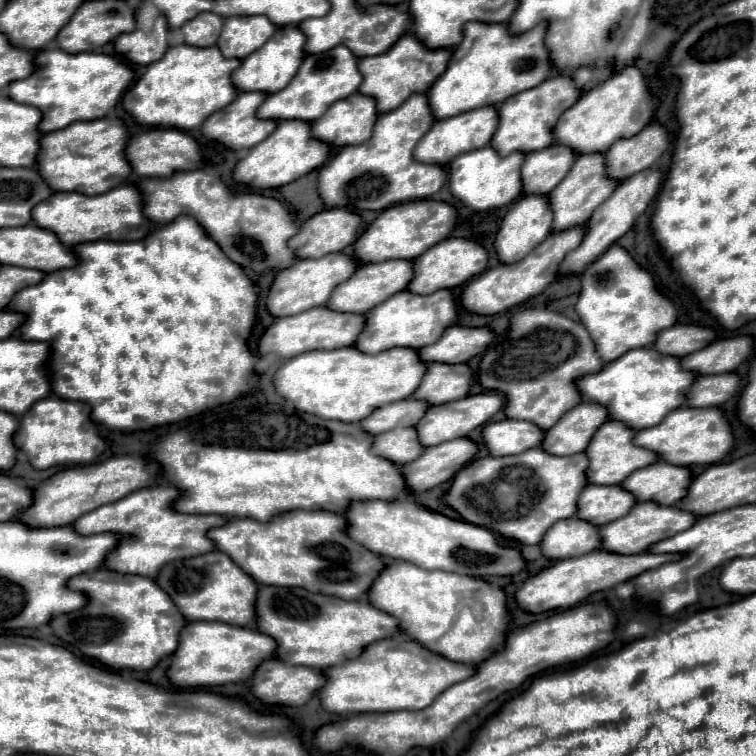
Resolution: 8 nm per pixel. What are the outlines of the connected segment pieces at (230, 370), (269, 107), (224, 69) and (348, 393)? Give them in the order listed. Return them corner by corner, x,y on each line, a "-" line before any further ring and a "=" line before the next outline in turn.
182,215
176,221
172,221
166,227
154,229
146,239
142,241
130,241
130,243
116,243
116,241
92,241
82,243
74,247
74,253
78,257
76,267
60,269
54,273
48,273
46,279
38,285
26,287
16,293
10,307
12,311
24,313
26,321
20,327
20,337
30,341
44,341
52,347
52,359
50,359
50,375
52,375
52,393
60,399
72,399
82,401
92,407
92,419
100,425
106,425
110,429
120,431
148,431
154,427
164,427
170,423
178,423
190,417
196,417
212,407
232,403
244,395
250,393
252,381
256,379
254,365
258,357
250,351
248,339
252,335
254,323
256,323
256,307
258,307
258,289
248,279
248,275
242,271
242,267
236,267
208,235
204,235
204,227
196,223
196,219
=
334,47
320,55
306,55
290,85
266,97
266,101
258,109
258,117
316,121
332,103
336,103
336,99
346,99
348,95
356,93
360,83
362,73
358,71
356,57
352,55
352,51
348,51
348,47
=
176,45
168,53
148,65
146,73
124,93
124,109
142,125
162,125
180,131
190,131
204,123
212,111
220,111
236,99
238,91
232,91
228,75
240,67
240,59
224,59
216,45
212,47
192,47
=
342,347
332,351
308,351
286,361
276,371
276,391
288,399
298,411
318,415
322,419
338,419
358,423
364,415
372,415
376,407
408,399
422,383
428,363
416,359
410,347
394,347
376,355
358,351
356,347

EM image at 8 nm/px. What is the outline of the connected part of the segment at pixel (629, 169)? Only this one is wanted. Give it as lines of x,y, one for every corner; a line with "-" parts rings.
650,123
632,139
620,139
606,151
608,173
618,179
652,167
670,147
670,131
660,123

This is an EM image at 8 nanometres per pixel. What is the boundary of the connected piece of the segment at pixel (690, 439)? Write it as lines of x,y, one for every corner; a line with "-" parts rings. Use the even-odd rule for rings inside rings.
680,407
656,427
638,431
634,443
658,451
664,461
674,465
712,465
730,455
736,435
728,415
720,407

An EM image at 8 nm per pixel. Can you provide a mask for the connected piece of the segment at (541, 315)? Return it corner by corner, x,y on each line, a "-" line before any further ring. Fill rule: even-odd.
528,309
516,313
510,319
510,335
488,349
480,361
478,377
482,387
500,391
508,397
506,415
510,419
532,421
542,429
552,427
560,415
566,415
576,403
582,403
572,387
576,375
588,375
588,371
600,371
600,355
588,339
582,323
576,323
560,313
546,309

